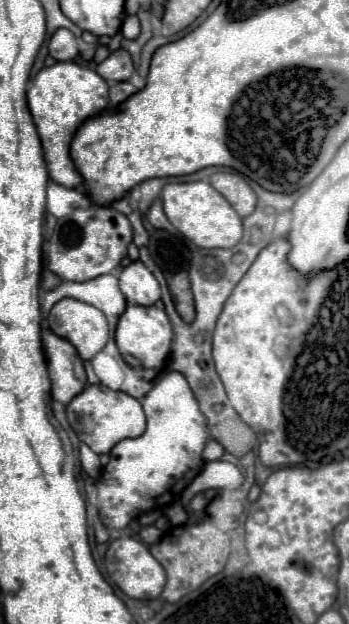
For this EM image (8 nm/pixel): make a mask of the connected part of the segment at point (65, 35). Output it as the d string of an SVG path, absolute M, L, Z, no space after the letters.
M65 28L55 30L49 40L49 54L55 60L73 60L79 54L75 36L71 32L67 32Z

